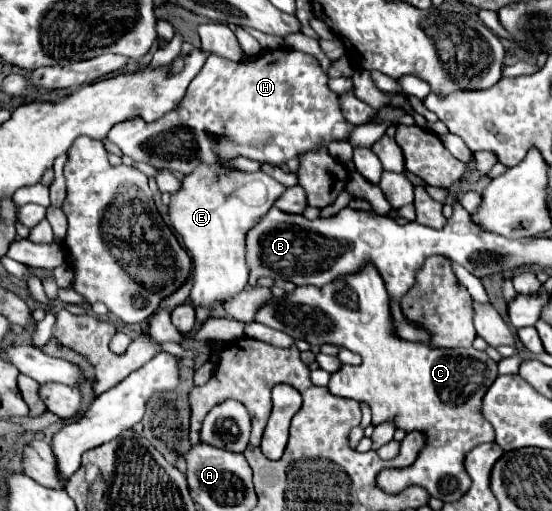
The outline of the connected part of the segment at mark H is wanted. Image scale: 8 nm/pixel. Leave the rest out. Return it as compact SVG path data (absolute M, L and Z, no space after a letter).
M267 49L251 63L209 55L203 69L189 83L177 109L153 123L141 119L119 123L109 131L109 139L123 151L123 155L133 157L135 161L145 161L153 167L171 171L175 169L183 175L191 173L197 163L213 163L217 159L233 159L239 155L259 163L283 165L317 145L329 145L335 141L335 127L345 125L339 109L339 95L327 87L327 79L327 73L311 55L293 49Z

